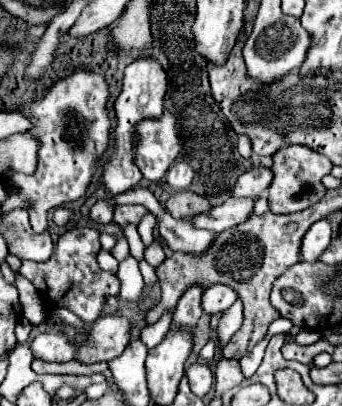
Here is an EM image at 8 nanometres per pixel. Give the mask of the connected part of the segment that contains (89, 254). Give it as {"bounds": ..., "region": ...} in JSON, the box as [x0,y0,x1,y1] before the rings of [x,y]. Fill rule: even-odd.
{"bounds":[19,225,119,323],"region":[[[81,225],[59,237],[57,247],[47,261],[39,263],[39,261],[23,259],[19,273],[35,285],[39,297],[43,299],[43,307],[47,309],[47,313],[57,307],[67,307],[75,315],[85,317],[85,323],[95,323],[101,315],[105,299],[109,295],[119,293],[117,277],[103,271],[97,263],[97,253],[101,249],[100,235],[97,229]]]}

